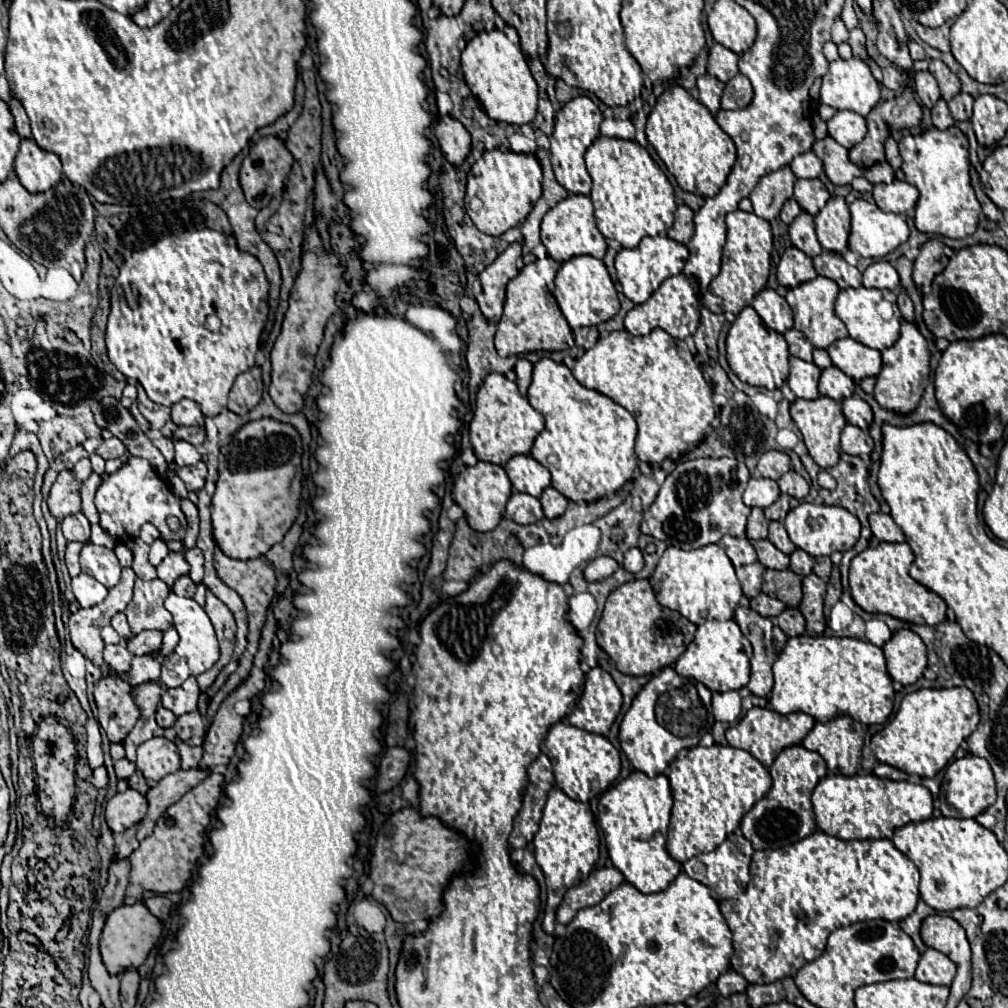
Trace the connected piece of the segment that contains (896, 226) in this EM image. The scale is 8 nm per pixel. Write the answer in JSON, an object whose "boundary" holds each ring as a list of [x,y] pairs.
{"boundary":[[[867,200],[849,204],[851,234],[849,250],[863,258],[883,258],[909,238],[909,226],[899,214],[879,210]]]}

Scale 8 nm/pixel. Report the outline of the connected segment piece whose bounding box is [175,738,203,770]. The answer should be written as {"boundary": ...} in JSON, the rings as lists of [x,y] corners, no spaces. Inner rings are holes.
{"boundary":[[[175,738],[175,744],[181,748],[181,768],[183,770],[191,770],[191,768],[197,768],[199,760],[201,760],[201,754],[203,754],[203,748],[201,746],[187,746],[183,744],[179,738]]]}

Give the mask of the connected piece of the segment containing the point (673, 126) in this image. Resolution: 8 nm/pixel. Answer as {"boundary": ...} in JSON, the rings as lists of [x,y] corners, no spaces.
{"boundary":[[[681,86],[665,90],[647,118],[647,140],[675,176],[681,190],[701,198],[715,196],[725,184],[737,150],[733,140],[717,126],[713,114]]]}

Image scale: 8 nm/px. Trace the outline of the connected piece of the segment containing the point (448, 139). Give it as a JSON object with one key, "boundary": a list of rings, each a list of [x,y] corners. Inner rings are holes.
{"boundary":[[[443,116],[435,128],[441,152],[447,162],[461,166],[471,152],[471,136],[463,124],[451,116]]]}

